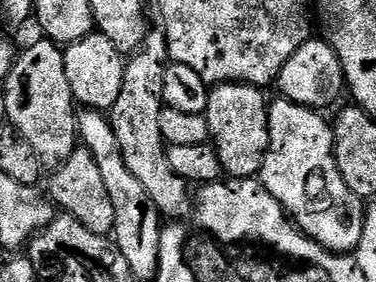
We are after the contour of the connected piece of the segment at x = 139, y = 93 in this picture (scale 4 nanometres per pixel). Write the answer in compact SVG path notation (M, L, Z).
M160 28L151 29L142 47L135 54L129 55L120 96L108 111L108 117L116 132L116 140L120 140L120 152L124 156L124 164L128 164L128 172L132 172L132 176L144 184L144 192L152 196L159 215L174 220L187 213L192 202L192 190L183 178L172 172L166 159L167 145L162 141L160 132L164 72L169 62L166 34Z

